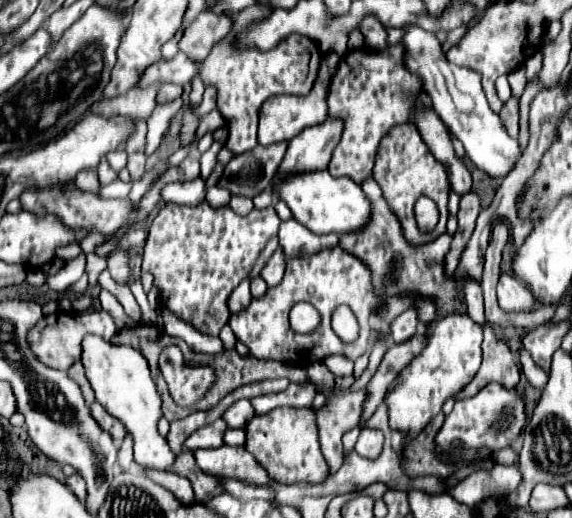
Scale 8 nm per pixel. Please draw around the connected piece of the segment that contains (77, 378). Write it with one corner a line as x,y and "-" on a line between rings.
74,362
74,366
68,370
68,376
80,386
80,390
82,390
82,394
84,394
88,406
90,406
94,402
94,392
92,392
92,388
90,388
86,376
84,376
84,366
80,362

